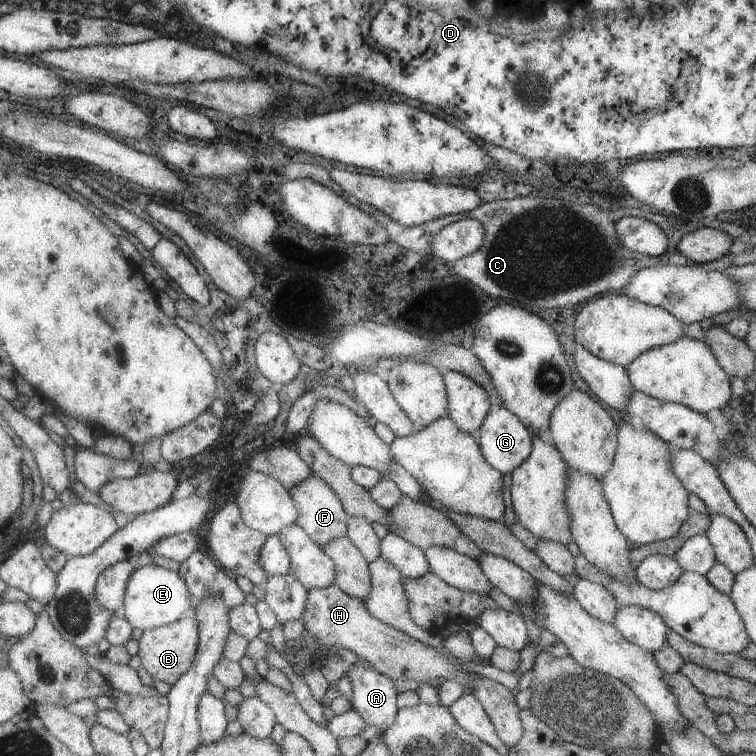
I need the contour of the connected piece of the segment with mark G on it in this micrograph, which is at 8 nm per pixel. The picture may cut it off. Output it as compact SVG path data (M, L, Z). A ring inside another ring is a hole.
M495 403L488 410L483 424L476 431L476 439L484 458L503 474L505 472L511 473L516 466L527 460L532 450L532 434L528 430L528 427L512 411L498 403Z

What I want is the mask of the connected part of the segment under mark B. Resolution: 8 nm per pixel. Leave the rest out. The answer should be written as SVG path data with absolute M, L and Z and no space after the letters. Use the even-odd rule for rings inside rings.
M192 614L177 622L149 629L140 638L139 657L143 667L156 681L165 681L176 685L181 677L192 668L200 650L200 622Z

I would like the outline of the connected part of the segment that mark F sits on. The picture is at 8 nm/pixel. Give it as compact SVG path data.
M316 475L309 476L307 480L303 480L301 484L289 489L289 494L293 495L293 500L297 503L297 508L300 510L297 524L319 544L325 547L331 540L335 538L345 538L349 532L349 521L353 517L345 512L343 502L339 500L333 488L321 480Z

